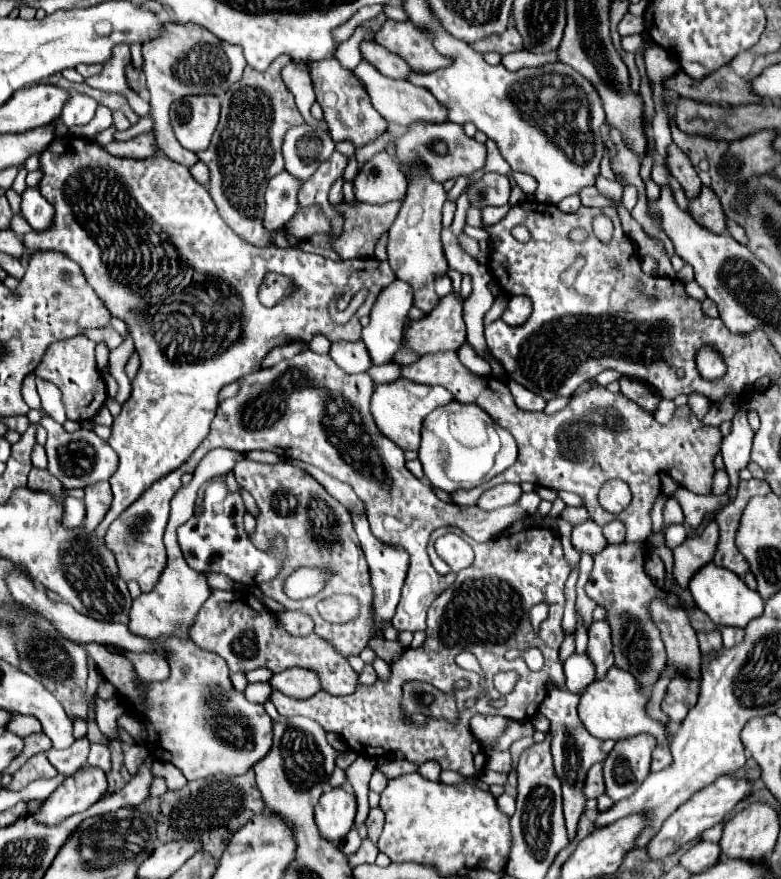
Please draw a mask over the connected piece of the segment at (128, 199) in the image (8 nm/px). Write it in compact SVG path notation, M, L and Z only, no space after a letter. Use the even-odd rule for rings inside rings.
M62 137L62 139L54 139L50 143L50 147L42 153L42 171L44 171L44 179L40 181L40 193L42 197L46 197L50 201L50 205L54 207L54 221L52 221L52 227L46 229L46 231L30 231L28 235L24 235L22 243L24 247L30 251L30 253L36 253L36 251L58 251L58 253L64 253L66 257L70 257L72 261L76 261L82 271L84 271L84 277L86 281L90 283L90 287L96 291L96 295L104 301L104 305L108 307L110 315L112 317L118 317L126 323L128 327L128 333L132 335L134 339L134 347L140 355L140 371L132 383L134 387L134 395L130 395L130 399L122 405L122 413L114 419L114 425L112 425L112 435L108 439L110 447L116 451L118 455L118 471L110 477L110 485L112 485L112 493L114 493L114 501L112 501L112 507L108 511L108 515L104 517L104 521L100 523L100 527L94 531L98 537L102 537L108 529L108 525L124 511L128 509L156 479L162 479L164 475L168 475L170 471L174 471L176 467L180 467L192 453L194 449L202 443L202 439L208 435L210 431L210 421L214 419L214 411L218 407L218 391L232 383L232 381L238 381L242 379L244 375L248 373L254 373L260 369L260 363L262 359L266 357L266 353L272 349L272 347L278 347L278 345L284 345L292 339L302 339L302 341L310 341L316 333L324 333L330 341L338 341L338 339L346 339L346 341L358 341L360 339L360 319L358 315L354 315L348 323L334 323L332 321L332 315L330 315L330 301L334 297L334 293L344 293L342 299L336 301L336 309L338 311L344 311L350 303L350 299L360 291L360 289L368 289L370 295L378 295L388 283L392 283L396 277L390 269L390 265L386 261L378 261L378 259L352 259L352 261L338 261L334 263L332 259L326 259L326 257L320 257L320 255L310 255L306 251L300 251L300 249L292 249L292 247L278 247L278 245L268 245L268 247L256 247L256 245L250 245L246 243L240 235L236 235L224 221L222 217L218 215L218 209L208 193L206 187L202 187L186 167L166 159L164 155L160 157L148 157L148 159L126 159L126 157L112 157L108 155L98 143L90 143L90 141L84 141L84 139L78 139L78 137ZM268 273L278 273L278 275L286 275L286 277L292 277L294 279L294 293L284 297L282 303L278 307L264 307L258 299L258 289L264 281L264 277Z

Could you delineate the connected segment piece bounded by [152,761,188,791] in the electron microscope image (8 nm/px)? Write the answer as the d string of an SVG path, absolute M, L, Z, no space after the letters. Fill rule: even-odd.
M154 761L154 763L152 763L152 775L154 775L154 777L162 777L162 779L166 781L168 791L182 789L182 787L188 783L186 777L184 777L172 763L164 763L164 761Z

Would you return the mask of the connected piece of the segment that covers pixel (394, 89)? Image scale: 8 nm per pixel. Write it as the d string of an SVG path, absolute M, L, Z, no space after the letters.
M362 61L354 69L354 75L358 75L360 83L366 87L366 93L370 95L372 107L378 109L386 121L392 121L392 123L398 123L404 127L410 123L416 123L416 121L436 121L436 123L446 121L446 109L442 109L442 105L436 103L436 99L434 99L434 95L430 95L430 91L416 87L410 81L388 79L382 73L378 73L376 67L368 61Z

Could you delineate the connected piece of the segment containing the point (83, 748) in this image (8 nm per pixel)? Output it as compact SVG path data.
M78 739L72 747L64 749L64 751L58 751L58 749L50 749L46 753L48 761L58 769L60 775L64 777L70 777L74 775L76 771L80 771L84 765L86 765L86 759L88 759L88 739Z

